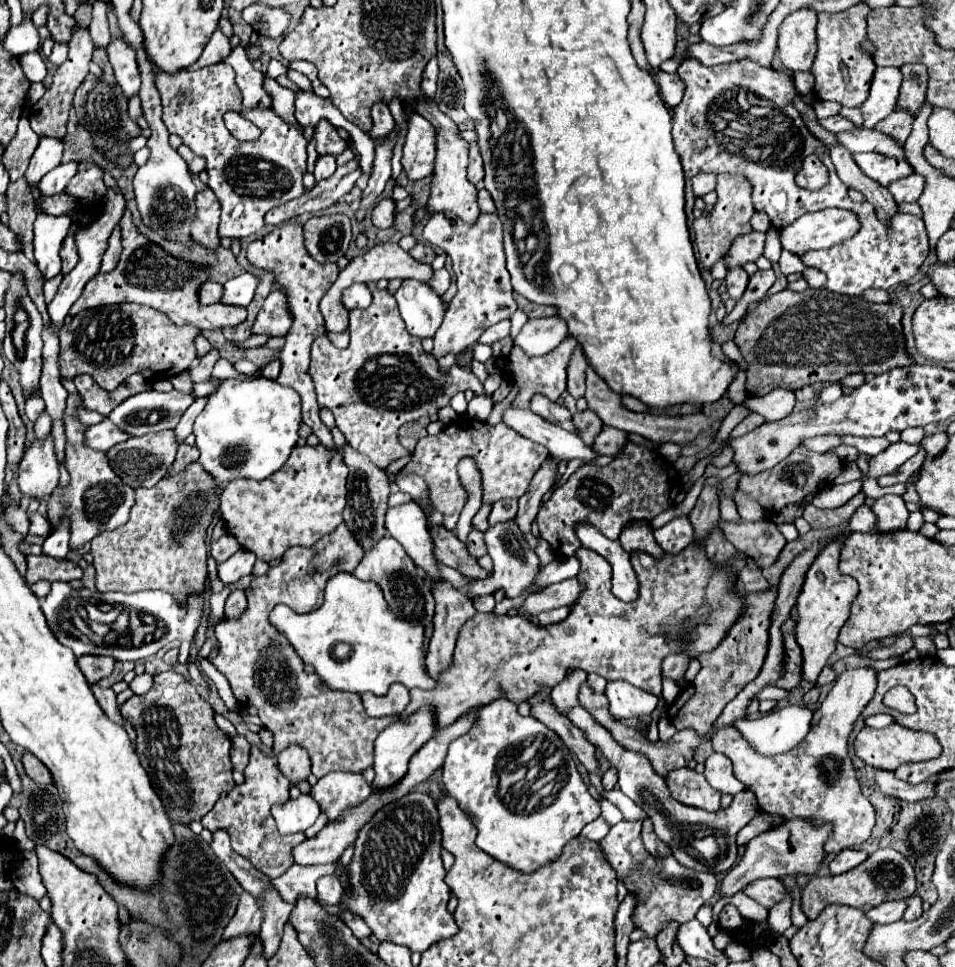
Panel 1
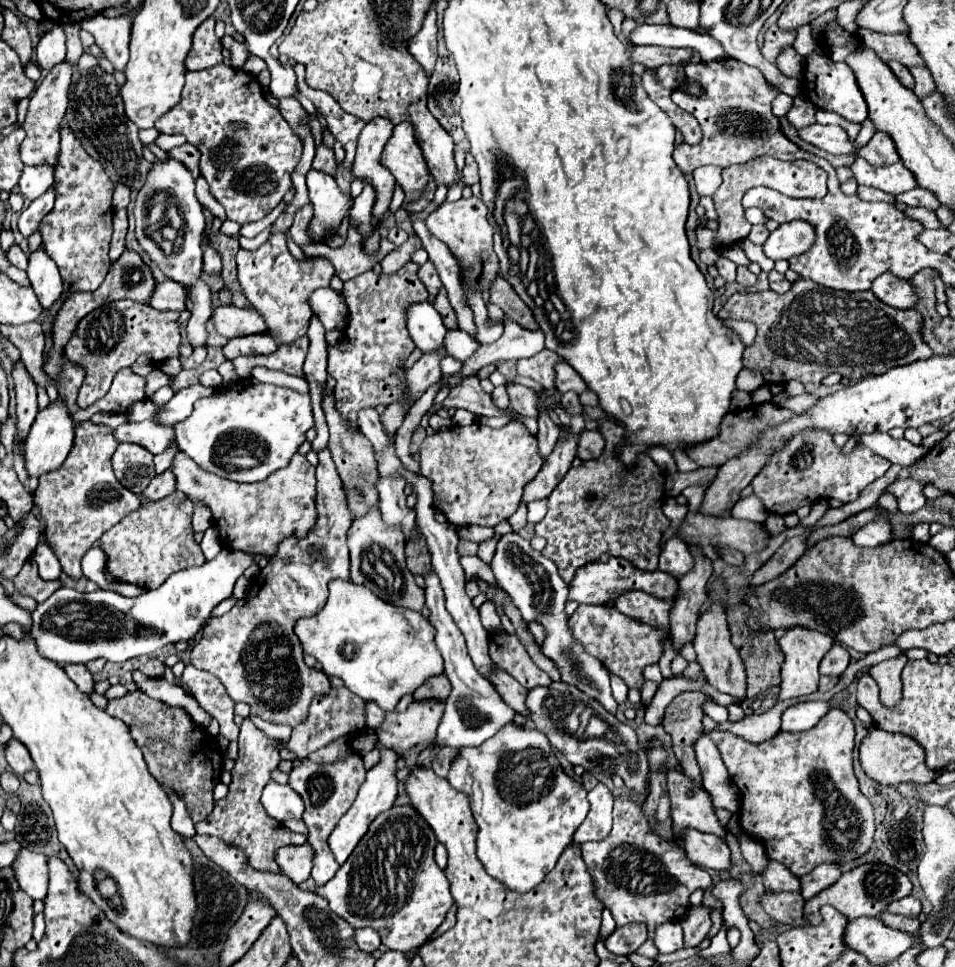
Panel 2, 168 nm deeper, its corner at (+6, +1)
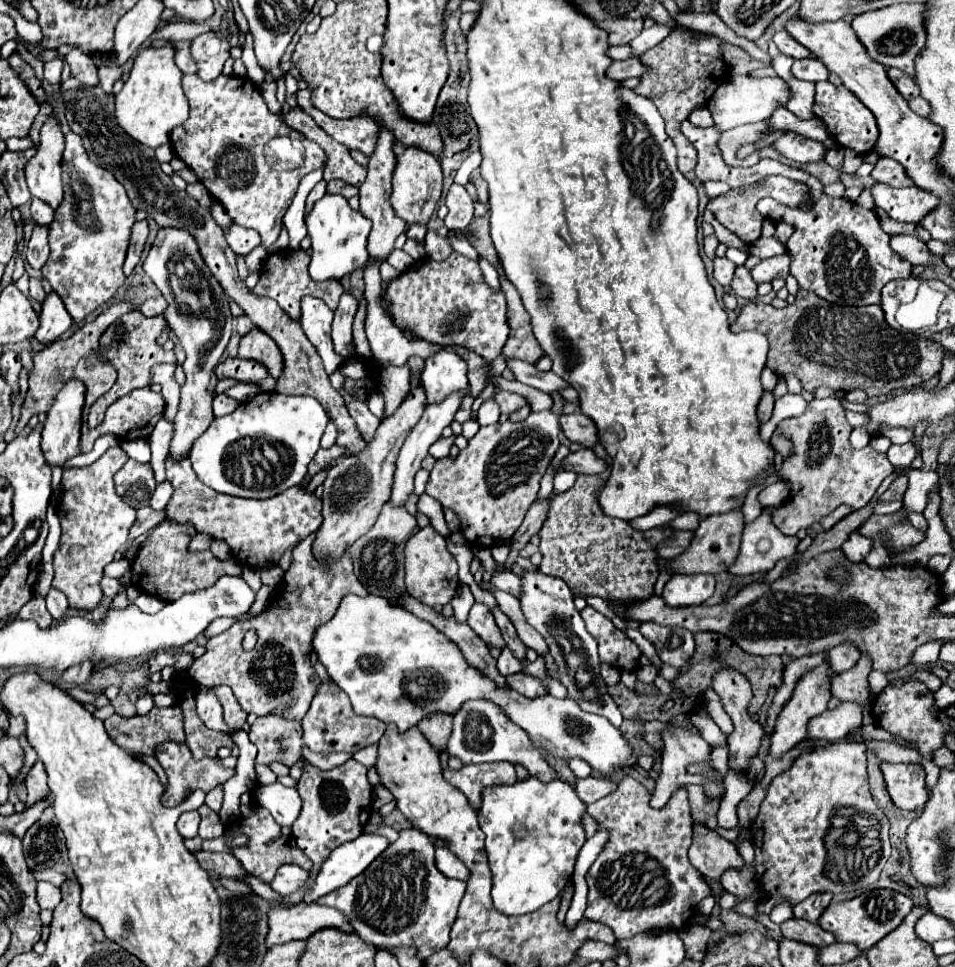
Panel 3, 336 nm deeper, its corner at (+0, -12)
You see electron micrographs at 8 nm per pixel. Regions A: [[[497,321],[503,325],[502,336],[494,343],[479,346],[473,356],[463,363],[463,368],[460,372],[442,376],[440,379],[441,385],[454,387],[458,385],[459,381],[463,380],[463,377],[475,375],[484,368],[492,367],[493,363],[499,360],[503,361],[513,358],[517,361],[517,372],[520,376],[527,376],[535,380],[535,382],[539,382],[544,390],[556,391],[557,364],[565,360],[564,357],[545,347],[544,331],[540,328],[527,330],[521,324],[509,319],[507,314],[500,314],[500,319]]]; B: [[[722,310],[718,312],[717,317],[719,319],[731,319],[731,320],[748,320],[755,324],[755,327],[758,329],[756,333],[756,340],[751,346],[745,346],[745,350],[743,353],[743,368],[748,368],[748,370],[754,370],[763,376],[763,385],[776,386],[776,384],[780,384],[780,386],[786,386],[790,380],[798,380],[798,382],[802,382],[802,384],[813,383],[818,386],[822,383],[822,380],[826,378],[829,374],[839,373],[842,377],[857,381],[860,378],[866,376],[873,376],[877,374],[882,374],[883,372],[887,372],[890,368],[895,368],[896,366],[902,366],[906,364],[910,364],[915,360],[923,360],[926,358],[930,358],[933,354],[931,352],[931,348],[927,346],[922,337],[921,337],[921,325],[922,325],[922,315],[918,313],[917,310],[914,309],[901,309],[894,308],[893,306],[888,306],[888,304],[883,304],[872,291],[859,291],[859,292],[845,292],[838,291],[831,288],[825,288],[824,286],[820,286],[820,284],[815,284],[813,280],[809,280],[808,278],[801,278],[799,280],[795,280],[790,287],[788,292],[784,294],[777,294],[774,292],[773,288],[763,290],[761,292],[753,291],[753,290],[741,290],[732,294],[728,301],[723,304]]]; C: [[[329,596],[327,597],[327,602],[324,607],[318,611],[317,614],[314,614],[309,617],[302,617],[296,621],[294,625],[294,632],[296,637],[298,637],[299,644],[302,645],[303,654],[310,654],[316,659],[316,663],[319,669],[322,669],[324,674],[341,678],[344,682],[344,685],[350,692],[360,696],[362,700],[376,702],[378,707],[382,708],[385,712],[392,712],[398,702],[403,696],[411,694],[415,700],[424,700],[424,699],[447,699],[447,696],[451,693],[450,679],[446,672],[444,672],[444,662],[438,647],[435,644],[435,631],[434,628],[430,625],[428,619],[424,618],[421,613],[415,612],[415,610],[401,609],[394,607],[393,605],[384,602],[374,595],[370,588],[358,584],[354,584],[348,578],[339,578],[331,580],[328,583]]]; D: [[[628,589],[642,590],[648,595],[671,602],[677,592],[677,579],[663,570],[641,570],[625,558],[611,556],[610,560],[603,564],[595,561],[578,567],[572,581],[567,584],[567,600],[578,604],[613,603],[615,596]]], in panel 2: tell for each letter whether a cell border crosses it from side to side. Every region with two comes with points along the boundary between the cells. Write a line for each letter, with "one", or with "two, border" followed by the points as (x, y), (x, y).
A: two, border (545, 347), (531, 355), (517, 361)
B: one
C: two, border (443, 671), (430, 675), (413, 694)
D: one

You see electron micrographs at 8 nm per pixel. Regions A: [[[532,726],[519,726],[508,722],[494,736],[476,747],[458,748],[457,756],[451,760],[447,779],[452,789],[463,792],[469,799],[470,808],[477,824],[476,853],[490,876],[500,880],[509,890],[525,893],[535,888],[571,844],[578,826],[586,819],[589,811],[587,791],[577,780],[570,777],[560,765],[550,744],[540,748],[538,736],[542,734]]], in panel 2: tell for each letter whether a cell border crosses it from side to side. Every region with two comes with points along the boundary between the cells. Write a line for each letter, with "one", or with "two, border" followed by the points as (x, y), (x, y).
A: one

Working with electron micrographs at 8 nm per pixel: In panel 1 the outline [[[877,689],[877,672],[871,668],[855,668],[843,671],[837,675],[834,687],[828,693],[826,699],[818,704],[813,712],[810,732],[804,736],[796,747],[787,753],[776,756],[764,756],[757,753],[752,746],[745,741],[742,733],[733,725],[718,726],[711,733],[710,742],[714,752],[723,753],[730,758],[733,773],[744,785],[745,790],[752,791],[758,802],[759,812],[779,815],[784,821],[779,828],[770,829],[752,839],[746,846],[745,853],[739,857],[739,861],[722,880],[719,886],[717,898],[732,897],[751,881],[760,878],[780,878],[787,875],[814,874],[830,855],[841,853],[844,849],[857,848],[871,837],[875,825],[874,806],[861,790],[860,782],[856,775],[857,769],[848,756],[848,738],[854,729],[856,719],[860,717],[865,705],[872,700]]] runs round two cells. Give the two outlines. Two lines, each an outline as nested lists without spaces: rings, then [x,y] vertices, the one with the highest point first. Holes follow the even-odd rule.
[[[855,668],[837,675],[834,687],[813,712],[810,732],[787,753],[776,756],[757,753],[734,724],[718,726],[709,739],[714,752],[730,758],[733,773],[745,790],[754,793],[759,812],[779,815],[783,821],[799,818],[814,826],[829,824],[832,833],[824,845],[825,858],[844,849],[856,849],[871,837],[875,825],[874,806],[862,793],[857,769],[848,756],[848,738],[876,689],[875,669]]]
[[[797,818],[785,820],[779,828],[770,829],[752,839],[746,846],[745,853],[722,880],[717,898],[732,897],[751,881],[760,878],[780,878],[787,875],[814,874],[825,860],[824,845],[832,829],[827,825],[814,826],[809,821]]]

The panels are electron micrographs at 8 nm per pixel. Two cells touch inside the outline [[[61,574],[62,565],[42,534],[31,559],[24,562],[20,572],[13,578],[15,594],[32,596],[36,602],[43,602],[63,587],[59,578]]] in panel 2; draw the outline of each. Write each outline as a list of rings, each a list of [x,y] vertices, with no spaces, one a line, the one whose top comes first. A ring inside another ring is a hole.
[[[43,534],[39,537],[31,560],[36,563],[40,577],[44,580],[54,580],[62,574],[62,565]]]
[[[31,559],[26,560],[20,572],[13,578],[15,594],[32,596],[36,602],[40,603],[56,590],[63,587],[62,580],[58,577],[54,580],[44,580],[40,577],[38,567]]]

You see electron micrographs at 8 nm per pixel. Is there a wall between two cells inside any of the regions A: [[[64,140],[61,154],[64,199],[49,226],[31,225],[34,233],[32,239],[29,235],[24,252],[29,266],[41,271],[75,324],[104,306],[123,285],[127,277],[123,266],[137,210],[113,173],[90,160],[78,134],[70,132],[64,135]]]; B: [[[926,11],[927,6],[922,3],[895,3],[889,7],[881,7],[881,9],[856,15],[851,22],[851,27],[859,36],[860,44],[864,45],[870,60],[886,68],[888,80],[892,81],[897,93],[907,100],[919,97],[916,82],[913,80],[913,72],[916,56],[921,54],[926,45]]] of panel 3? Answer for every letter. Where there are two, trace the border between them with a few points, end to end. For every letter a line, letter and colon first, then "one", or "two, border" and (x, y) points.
A: two, border (49, 226), (47, 231), (49, 255), (41, 270)
B: two, border (886, 68), (894, 66), (912, 76)

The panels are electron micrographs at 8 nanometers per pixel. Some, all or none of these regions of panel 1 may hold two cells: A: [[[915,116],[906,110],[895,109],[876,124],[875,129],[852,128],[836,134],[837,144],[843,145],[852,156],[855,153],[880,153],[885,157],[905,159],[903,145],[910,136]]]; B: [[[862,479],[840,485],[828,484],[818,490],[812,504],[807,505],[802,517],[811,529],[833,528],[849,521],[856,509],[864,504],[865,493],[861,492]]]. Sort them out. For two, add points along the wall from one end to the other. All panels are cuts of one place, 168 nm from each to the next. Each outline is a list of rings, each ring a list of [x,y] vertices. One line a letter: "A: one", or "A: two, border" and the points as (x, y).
A: two, border (875, 129), (891, 136), (902, 146)
B: two, border (860, 492), (836, 508), (820, 508), (812, 504)

